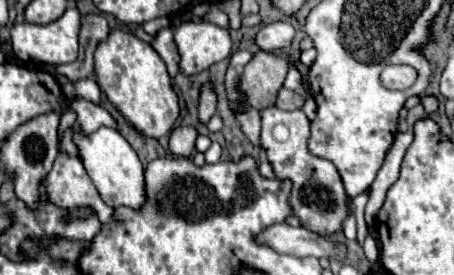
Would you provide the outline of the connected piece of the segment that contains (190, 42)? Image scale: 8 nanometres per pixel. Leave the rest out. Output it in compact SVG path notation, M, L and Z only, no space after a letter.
M184 22L174 30L174 42L180 54L180 72L194 76L212 64L230 56L228 30L212 22Z

